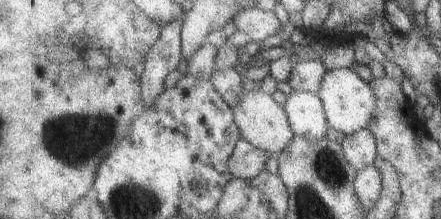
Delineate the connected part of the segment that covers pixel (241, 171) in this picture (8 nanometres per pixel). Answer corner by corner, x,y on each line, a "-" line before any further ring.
241,138
230,157
230,172
235,178
253,179
265,171
265,161
269,161
271,157
274,157
272,153

